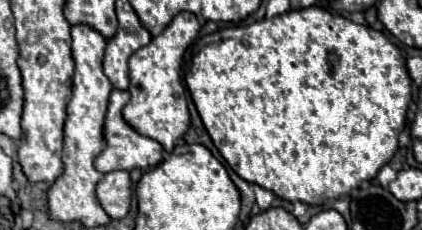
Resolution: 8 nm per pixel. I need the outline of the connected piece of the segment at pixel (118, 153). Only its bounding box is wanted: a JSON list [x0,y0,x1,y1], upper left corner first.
[94,89,164,173]

